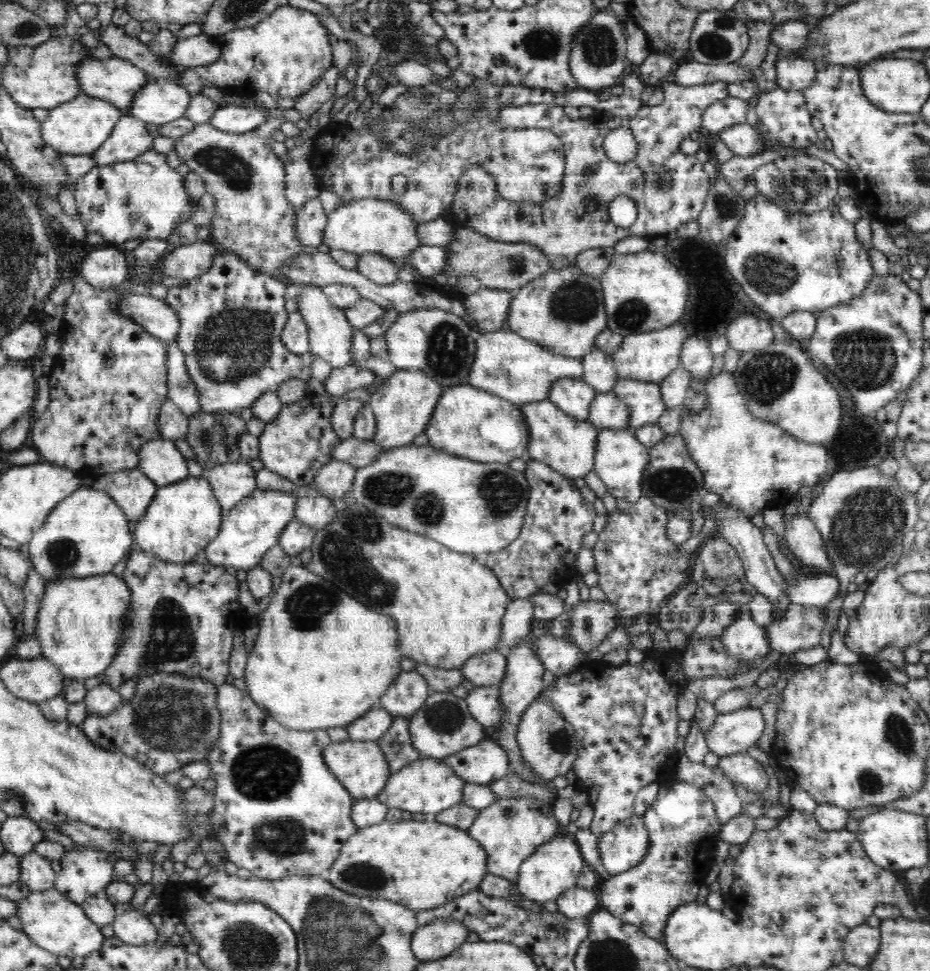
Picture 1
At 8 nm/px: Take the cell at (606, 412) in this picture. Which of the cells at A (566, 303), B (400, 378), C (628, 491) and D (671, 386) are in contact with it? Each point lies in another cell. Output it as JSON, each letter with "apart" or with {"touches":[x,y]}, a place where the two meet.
{"A":"apart","B":"apart","C":{"touches":[613,428]},"D":"apart"}

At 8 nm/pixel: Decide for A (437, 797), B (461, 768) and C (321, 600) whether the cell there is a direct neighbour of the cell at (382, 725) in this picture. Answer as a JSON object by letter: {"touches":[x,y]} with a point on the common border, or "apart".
{"A":"apart","B":"apart","C":{"touches":[361,715]}}

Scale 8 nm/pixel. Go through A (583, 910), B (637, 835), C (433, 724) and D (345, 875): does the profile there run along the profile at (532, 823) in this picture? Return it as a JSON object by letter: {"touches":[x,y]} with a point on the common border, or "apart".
{"A":"apart","B":"apart","C":"apart","D":{"touches":[483,848]}}

